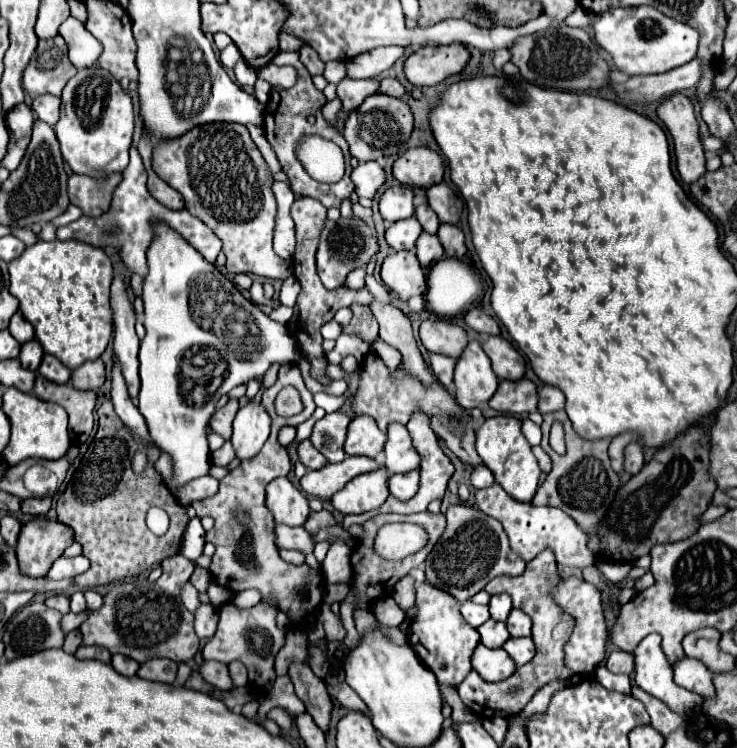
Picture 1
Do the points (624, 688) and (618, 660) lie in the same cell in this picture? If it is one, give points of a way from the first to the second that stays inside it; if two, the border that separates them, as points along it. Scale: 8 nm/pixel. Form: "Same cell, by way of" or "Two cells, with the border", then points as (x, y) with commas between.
Two cells, with the border (604, 664), (610, 672), (615, 672), (616, 674), (625, 674), (630, 677)

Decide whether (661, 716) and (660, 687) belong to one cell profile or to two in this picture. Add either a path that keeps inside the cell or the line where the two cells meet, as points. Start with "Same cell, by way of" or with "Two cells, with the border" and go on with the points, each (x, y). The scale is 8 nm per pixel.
Two cells, with the border (636, 684), (644, 692), (659, 698), (673, 713), (679, 714), (679, 717), (684, 718), (685, 721)

